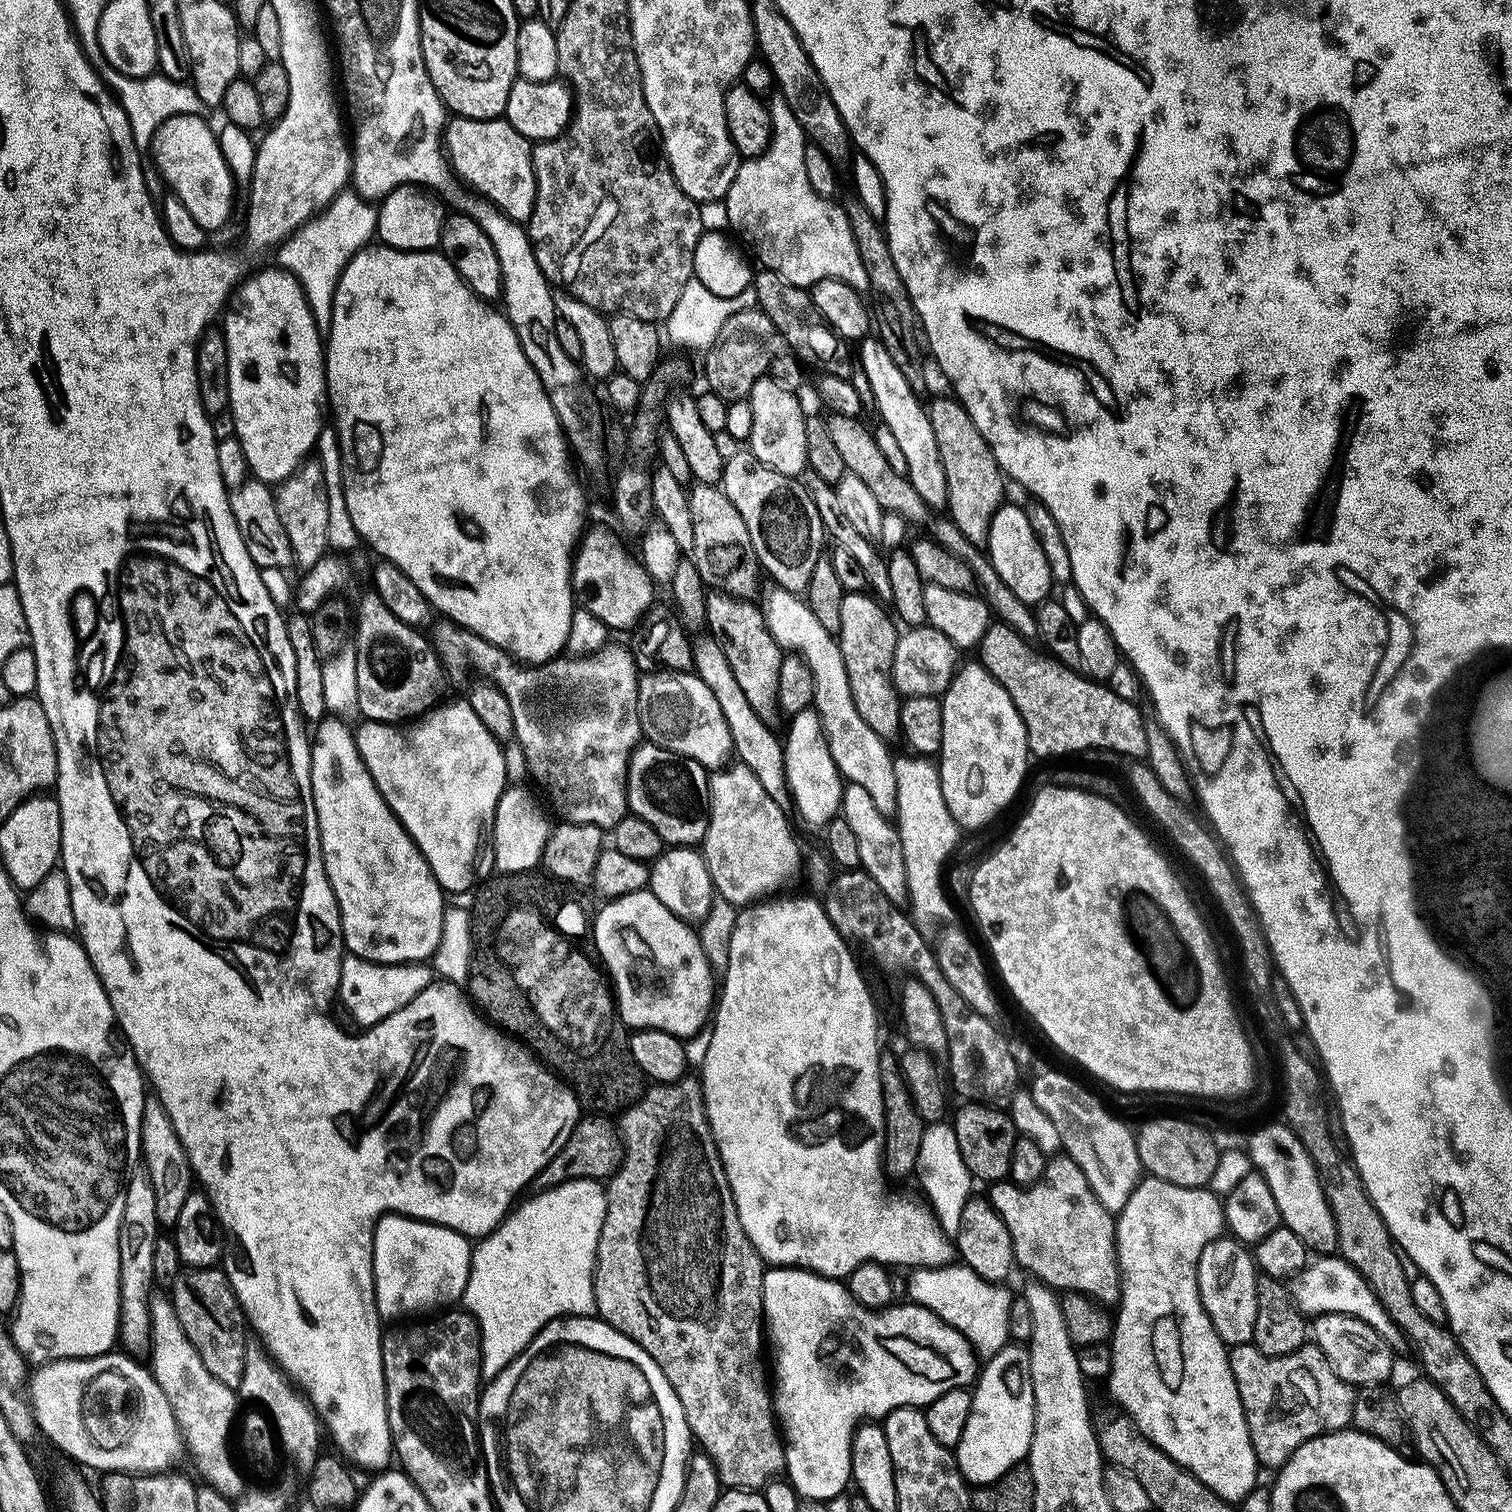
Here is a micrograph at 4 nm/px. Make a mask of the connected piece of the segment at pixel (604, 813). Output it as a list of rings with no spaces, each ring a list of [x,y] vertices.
[[[447,618],[439,622],[440,625],[437,623],[431,629],[430,643],[443,662],[445,673],[449,677],[464,676],[469,664],[484,675],[481,677],[487,683],[495,685],[506,696],[514,714],[514,740],[521,744],[529,765],[534,766],[537,782],[552,795],[552,804],[561,816],[559,819],[605,830],[617,828],[629,815],[628,764],[645,735],[638,706],[642,673],[636,666],[635,655],[612,642],[592,656],[577,656],[568,660],[557,658],[549,664],[525,667],[498,646],[468,632],[459,624]]]

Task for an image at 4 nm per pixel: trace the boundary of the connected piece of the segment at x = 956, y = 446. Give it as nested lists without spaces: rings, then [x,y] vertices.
[[[951,395],[948,396],[927,405],[930,426],[934,426],[934,438],[938,441],[938,450],[942,454],[942,470],[946,470],[947,511],[950,513],[950,519],[958,526],[958,530],[962,530],[962,534],[966,534],[966,538],[972,545],[975,548],[983,549],[990,538],[990,526],[994,522],[998,510],[1006,503],[1006,497],[1004,497],[1006,477],[994,458],[994,450],[990,450],[986,438],[982,438],[982,430],[978,430],[978,426],[974,426],[974,418],[970,418],[970,414],[959,400]]]

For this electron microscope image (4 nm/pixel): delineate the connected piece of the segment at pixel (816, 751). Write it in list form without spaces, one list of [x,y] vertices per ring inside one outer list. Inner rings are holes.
[[[809,710],[791,717],[789,724],[792,725],[788,728],[788,740],[786,736],[783,745],[786,778],[794,812],[800,815],[800,820],[806,827],[823,830],[841,815],[846,781],[831,757],[819,714],[815,710]]]

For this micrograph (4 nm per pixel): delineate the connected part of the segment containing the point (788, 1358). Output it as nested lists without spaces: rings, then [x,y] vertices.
[[[772,1268],[764,1274],[764,1319],[766,1321],[766,1336],[776,1343],[776,1364],[780,1367],[780,1389],[774,1392],[774,1407],[779,1423],[782,1425],[782,1435],[786,1441],[788,1453],[787,1479],[800,1497],[805,1501],[831,1502],[843,1494],[852,1484],[852,1443],[854,1434],[865,1422],[883,1422],[888,1415],[899,1408],[927,1409],[928,1405],[938,1402],[946,1394],[956,1388],[971,1389],[977,1383],[982,1371],[981,1361],[972,1349],[972,1343],[967,1340],[954,1326],[942,1322],[938,1314],[926,1310],[911,1302],[893,1303],[891,1308],[874,1309],[862,1306],[848,1292],[847,1287],[839,1280],[827,1280],[825,1276],[815,1276],[812,1272],[804,1272],[801,1268]]]

